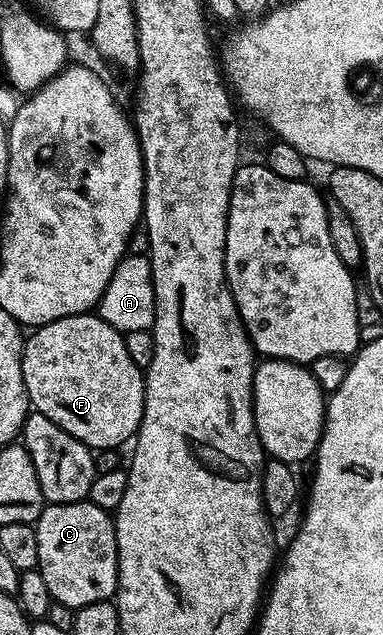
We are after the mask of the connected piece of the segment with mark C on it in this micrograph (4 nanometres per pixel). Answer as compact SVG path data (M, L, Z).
M87 501L48 503L34 526L38 537L38 569L55 602L75 609L115 596L120 566L116 556L116 525L109 512Z

